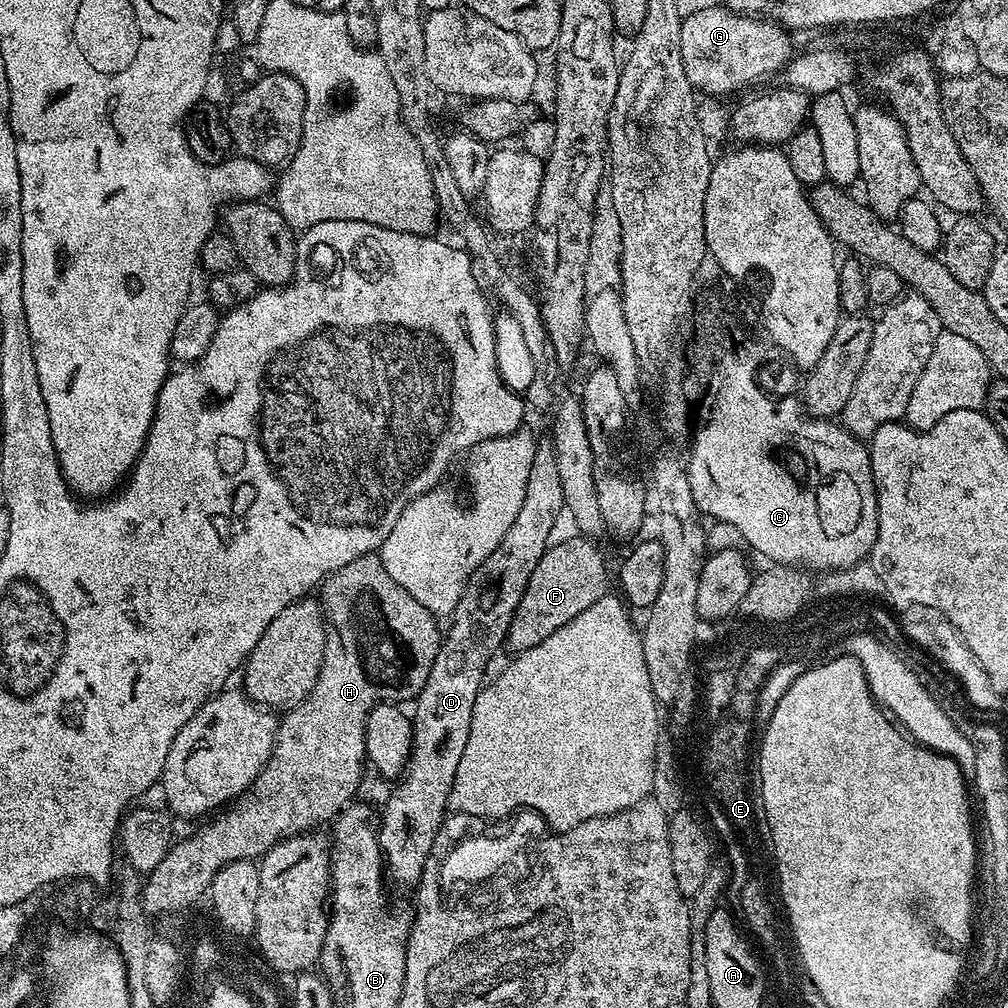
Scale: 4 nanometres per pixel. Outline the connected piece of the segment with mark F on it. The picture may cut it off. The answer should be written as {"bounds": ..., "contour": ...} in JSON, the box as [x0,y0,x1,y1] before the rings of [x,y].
{"bounds":[506,534,608,654],"contour":[[[571,534],[565,540],[557,539],[549,543],[548,549],[538,558],[530,582],[514,610],[514,618],[508,627],[506,648],[512,654],[519,654],[546,642],[554,630],[566,626],[587,610],[595,600],[605,595],[608,584],[608,564],[604,561],[604,552],[595,539],[581,534]]]}

